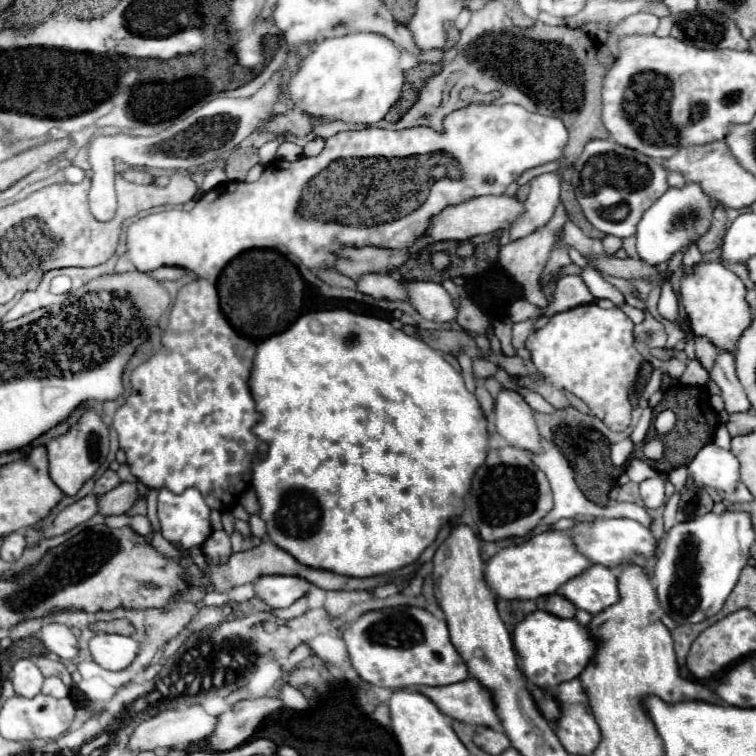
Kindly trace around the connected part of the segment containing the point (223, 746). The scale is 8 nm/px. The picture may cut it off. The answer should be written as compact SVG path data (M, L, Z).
M259 697L235 703L229 711L219 717L217 729L207 737L215 751L231 751L243 745L257 727L283 711L283 701L279 697Z

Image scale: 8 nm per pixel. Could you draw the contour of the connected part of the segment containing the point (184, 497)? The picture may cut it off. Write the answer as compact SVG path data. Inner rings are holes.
M159 489L159 523L161 535L183 549L201 547L211 535L211 509L197 489L187 489L175 495L169 489Z

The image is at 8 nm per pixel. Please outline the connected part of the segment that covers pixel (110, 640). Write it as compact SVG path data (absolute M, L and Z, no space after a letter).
M99 633L89 641L91 655L95 663L109 671L127 669L139 653L139 641L125 635Z

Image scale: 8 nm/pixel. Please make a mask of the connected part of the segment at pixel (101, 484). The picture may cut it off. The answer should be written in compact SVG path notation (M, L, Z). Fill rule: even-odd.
M107 469L107 471L105 471L105 473L95 481L95 489L93 489L93 493L95 493L95 495L103 495L103 493L115 489L119 483L121 483L119 475L117 475L115 471Z

